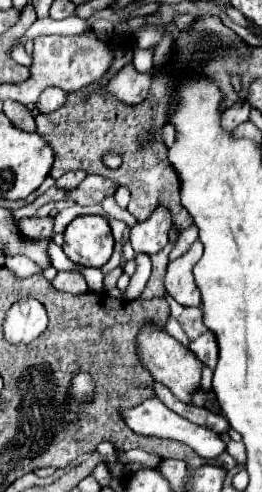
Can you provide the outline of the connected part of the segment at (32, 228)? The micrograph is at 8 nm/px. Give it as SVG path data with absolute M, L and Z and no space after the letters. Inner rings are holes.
M53 216L47 218L23 218L19 220L19 232L27 238L49 238L53 232Z

